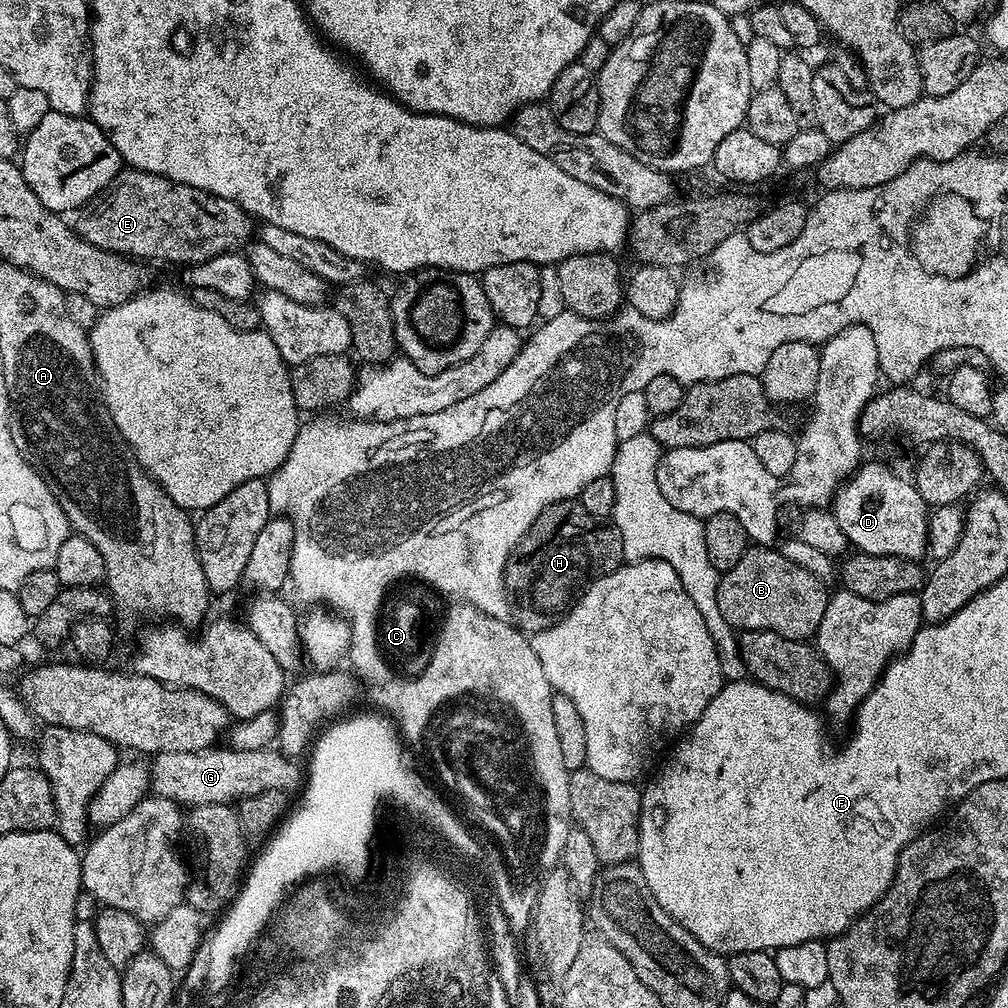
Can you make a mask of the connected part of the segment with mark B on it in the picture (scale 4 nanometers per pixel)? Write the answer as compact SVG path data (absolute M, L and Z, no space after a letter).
M749 546L738 558L738 566L720 577L718 610L733 630L773 631L782 638L808 642L815 637L822 614L826 614L830 592L824 588L825 581L814 578L802 566L794 566L775 547Z

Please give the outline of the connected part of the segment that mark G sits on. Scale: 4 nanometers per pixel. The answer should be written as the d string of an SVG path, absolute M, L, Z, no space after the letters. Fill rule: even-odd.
M213 746L210 748L205 748L202 752L157 752L155 753L154 759L156 761L151 761L150 764L150 788L153 793L157 792L164 800L173 800L176 804L188 804L187 806L195 806L198 804L226 804L229 802L239 801L245 796L257 796L263 792L269 792L270 790L278 790L279 792L285 791L289 794L296 794L301 791L302 788L302 768L300 768L295 759L289 755L285 755L280 750L261 750L259 752L237 752L231 747L225 746L225 748L220 748L221 746Z

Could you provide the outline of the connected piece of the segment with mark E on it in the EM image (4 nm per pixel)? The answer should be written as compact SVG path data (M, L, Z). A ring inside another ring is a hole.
M137 168L119 172L111 186L79 209L76 218L77 220L74 220L76 233L86 242L102 250L119 252L121 256L129 258L143 258L145 261L169 260L172 264L180 264L179 266L201 264L223 252L243 249L254 236L253 217L241 210L239 204L198 190L194 186L179 184L165 176L143 172Z

